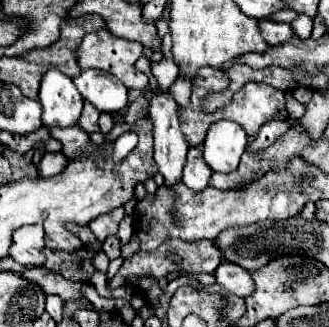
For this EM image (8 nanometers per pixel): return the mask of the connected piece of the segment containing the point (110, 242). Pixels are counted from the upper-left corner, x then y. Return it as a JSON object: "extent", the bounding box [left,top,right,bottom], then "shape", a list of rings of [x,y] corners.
{"extent":[102,236,121,260],"shape":[[[109,236],[104,241],[102,249],[110,260],[116,259],[121,256],[121,246],[115,236]]]}

